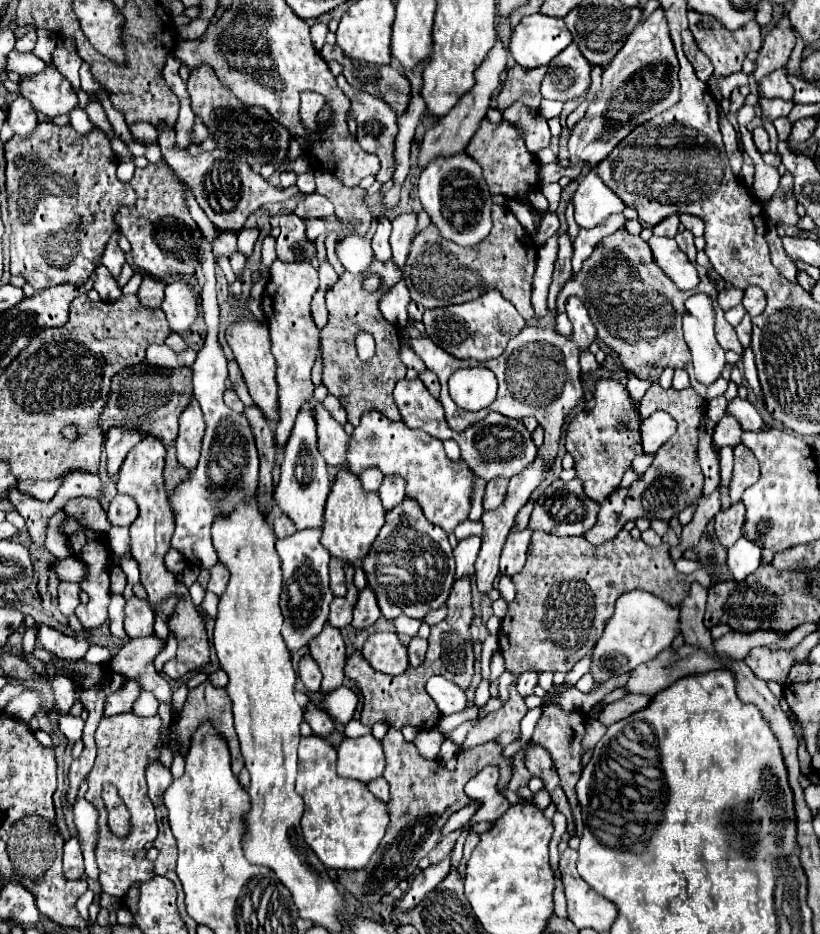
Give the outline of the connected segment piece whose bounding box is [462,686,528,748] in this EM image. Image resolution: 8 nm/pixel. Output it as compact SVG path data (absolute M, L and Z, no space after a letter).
M517 689L509 690L509 699L502 708L490 712L466 736L462 748L474 748L485 744L502 732L520 732L520 720L526 716L528 708Z

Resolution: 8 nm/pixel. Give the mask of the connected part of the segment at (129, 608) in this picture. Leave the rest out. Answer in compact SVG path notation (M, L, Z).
M132 598L126 602L126 620L124 630L128 638L140 638L150 636L154 632L154 612L148 606L148 602L140 598Z

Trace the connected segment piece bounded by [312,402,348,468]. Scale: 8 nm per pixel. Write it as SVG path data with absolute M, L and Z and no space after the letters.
M318 402L312 408L316 420L316 434L318 434L318 450L324 456L328 466L346 468L344 464L344 448L348 448L348 434L344 432L342 424L338 424L330 412Z

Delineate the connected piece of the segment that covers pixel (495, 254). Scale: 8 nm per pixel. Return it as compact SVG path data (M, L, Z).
M494 204L492 218L494 218L492 234L488 236L488 240L484 244L480 244L480 248L460 248L458 244L444 240L442 236L438 236L440 232L436 232L434 224L430 224L426 230L422 230L412 240L410 254L408 254L408 260L406 260L406 266L402 272L404 272L404 280L408 282L408 288L410 288L414 302L420 302L424 308L442 308L448 304L460 304L460 302L474 300L474 298L482 296L484 290L498 290L498 292L502 292L502 296L506 300L510 300L516 306L516 310L520 312L520 316L524 320L532 318L530 292L532 292L532 276L534 276L536 254L538 254L536 246L532 242L532 236L520 226L516 216L506 206Z

